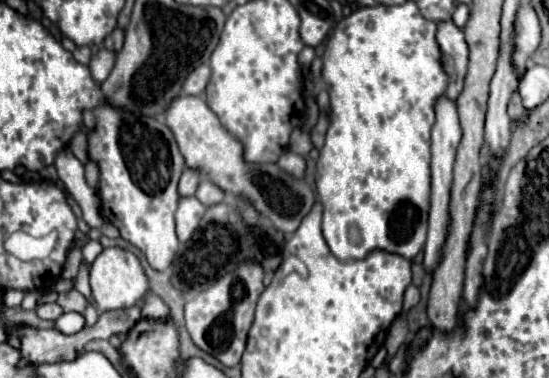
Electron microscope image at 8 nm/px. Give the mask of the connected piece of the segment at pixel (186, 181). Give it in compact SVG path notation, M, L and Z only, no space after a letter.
M185 168L183 174L181 174L181 180L179 180L179 194L181 196L193 196L195 190L197 190L199 180L201 180L199 172L193 172L193 170Z

